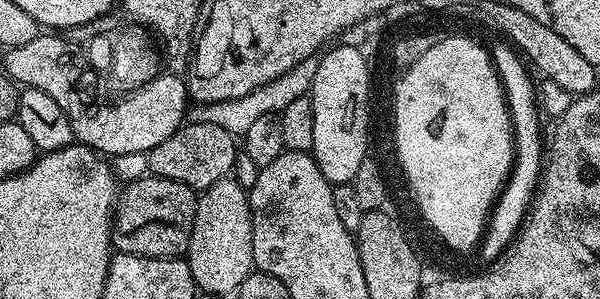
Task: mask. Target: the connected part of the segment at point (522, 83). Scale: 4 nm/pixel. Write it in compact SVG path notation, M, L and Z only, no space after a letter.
M500 40L493 47L491 46L490 53L503 92L506 95L507 108L510 111L515 158L511 173L495 201L479 247L479 250L481 249L480 258L484 261L484 264L495 263L517 237L541 181L541 173L544 168L544 140L542 144L536 92L534 84L528 76L529 67L525 64L521 55L507 41Z

